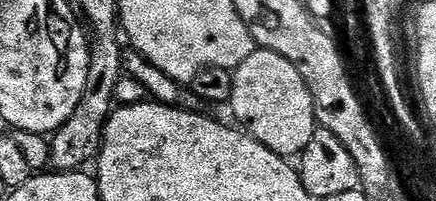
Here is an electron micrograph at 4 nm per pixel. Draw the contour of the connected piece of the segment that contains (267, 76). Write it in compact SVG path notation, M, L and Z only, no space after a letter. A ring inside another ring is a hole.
M256 49L240 67L234 68L233 74L229 107L235 110L235 115L239 118L238 126L273 153L284 157L302 156L305 145L309 145L309 140L312 139L313 133L317 129L317 124L311 94L305 81L301 81L301 73L297 73L297 69L293 69L293 65L289 61L285 61L285 57L272 51Z

